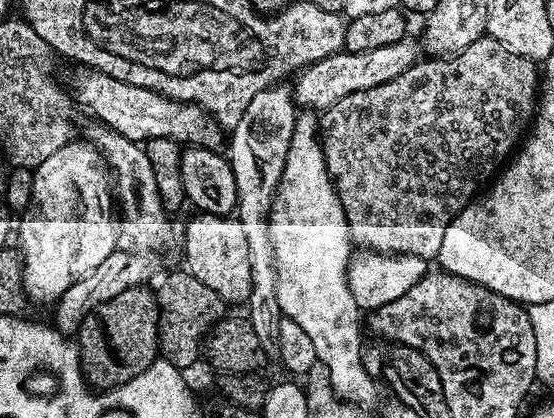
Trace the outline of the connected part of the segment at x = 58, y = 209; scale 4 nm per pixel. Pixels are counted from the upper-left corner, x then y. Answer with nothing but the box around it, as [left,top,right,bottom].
[18,142,118,303]

